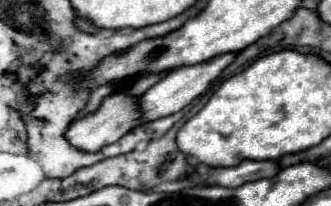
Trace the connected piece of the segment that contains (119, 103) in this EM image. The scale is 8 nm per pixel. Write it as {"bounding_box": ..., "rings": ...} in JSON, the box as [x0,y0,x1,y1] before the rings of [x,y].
{"bounding_box":[67,92,139,152],"rings":[[[113,92],[107,98],[103,98],[103,102],[99,104],[99,108],[91,114],[87,114],[81,120],[75,120],[71,124],[71,128],[67,130],[67,140],[87,152],[97,152],[107,144],[117,142],[121,136],[125,136],[127,132],[131,132],[135,126],[139,126],[139,110],[135,110],[135,102],[139,102],[139,96],[131,96],[127,92]]]}

